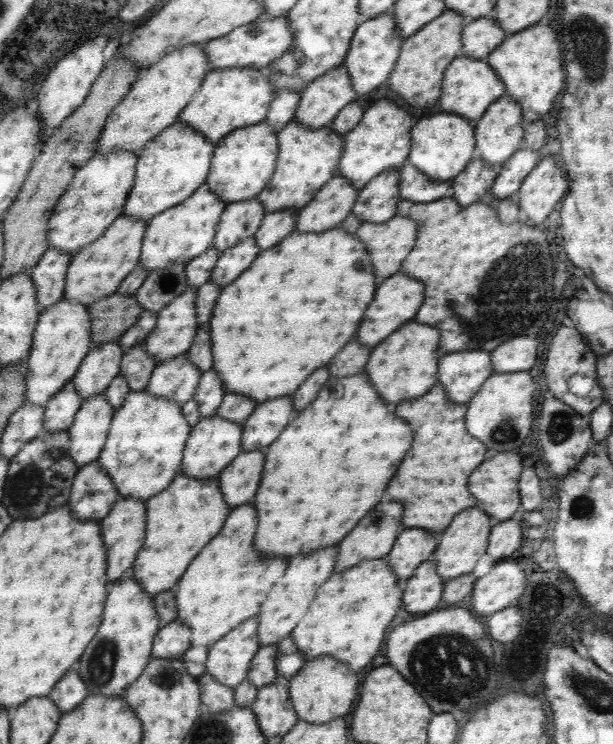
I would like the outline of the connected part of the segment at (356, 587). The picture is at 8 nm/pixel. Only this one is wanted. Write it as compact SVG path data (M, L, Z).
M386 559L358 562L356 566L346 568L340 574L332 573L330 578L326 579L326 582L318 588L306 614L289 636L292 636L304 662L314 661L314 658L327 655L337 662L350 666L350 670L358 673L378 654L382 642L385 642L387 638L389 629L396 623L394 618L398 612L401 612L401 606L402 583L396 578L394 570L390 568Z

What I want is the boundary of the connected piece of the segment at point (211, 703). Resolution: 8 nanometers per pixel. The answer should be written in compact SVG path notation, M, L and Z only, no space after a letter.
M208 672L197 678L201 704L206 704L210 712L220 714L230 710L235 704L234 689L218 684Z

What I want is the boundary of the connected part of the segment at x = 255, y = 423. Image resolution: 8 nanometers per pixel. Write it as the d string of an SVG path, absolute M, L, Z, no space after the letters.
M268 398L254 407L250 416L242 424L242 448L244 452L264 450L270 446L278 434L286 428L286 424L295 414L292 398Z

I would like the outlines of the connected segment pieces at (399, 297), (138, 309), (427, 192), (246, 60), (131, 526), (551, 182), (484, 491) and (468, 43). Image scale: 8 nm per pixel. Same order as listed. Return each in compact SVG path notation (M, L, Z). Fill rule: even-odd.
M394 274L390 278L384 280L384 284L380 288L376 288L376 296L374 296L374 302L370 302L362 322L360 322L360 328L358 328L358 342L362 346L368 346L372 349L372 346L376 346L378 342L382 342L386 336L390 336L394 330L398 330L404 322L412 320L414 314L418 312L420 304L422 304L422 298L424 298L424 290L422 290L422 284L414 278L408 278L404 274Z
M114 292L87 305L87 310L92 324L91 348L98 348L106 342L117 342L139 319L144 308L135 296L122 296Z
M408 159L399 168L400 170L400 198L410 202L432 202L444 196L452 194L450 182L434 182L426 174L422 174L418 168L414 168Z
M286 17L259 18L250 24L238 26L220 38L213 38L203 44L203 53L206 56L209 71L230 68L248 68L260 70L270 66L276 58L283 56L286 50L293 45L294 36L290 32Z
M119 497L108 516L100 522L102 530L102 540L106 546L106 578L108 584L114 584L124 576L124 572L130 572L130 566L134 564L137 553L144 544L144 530L146 525L146 507L145 503L138 498Z
M540 157L515 196L520 210L527 214L529 224L536 226L548 218L566 192L568 180L564 178L564 172L556 168L554 160Z
M518 451L496 454L490 460L484 460L468 478L468 490L474 494L474 498L480 500L480 510L484 510L490 516L492 522L505 522L520 508L521 500L518 490L518 481L522 474L522 456Z
M472 18L463 24L461 34L462 56L487 61L488 56L506 37L495 18Z

